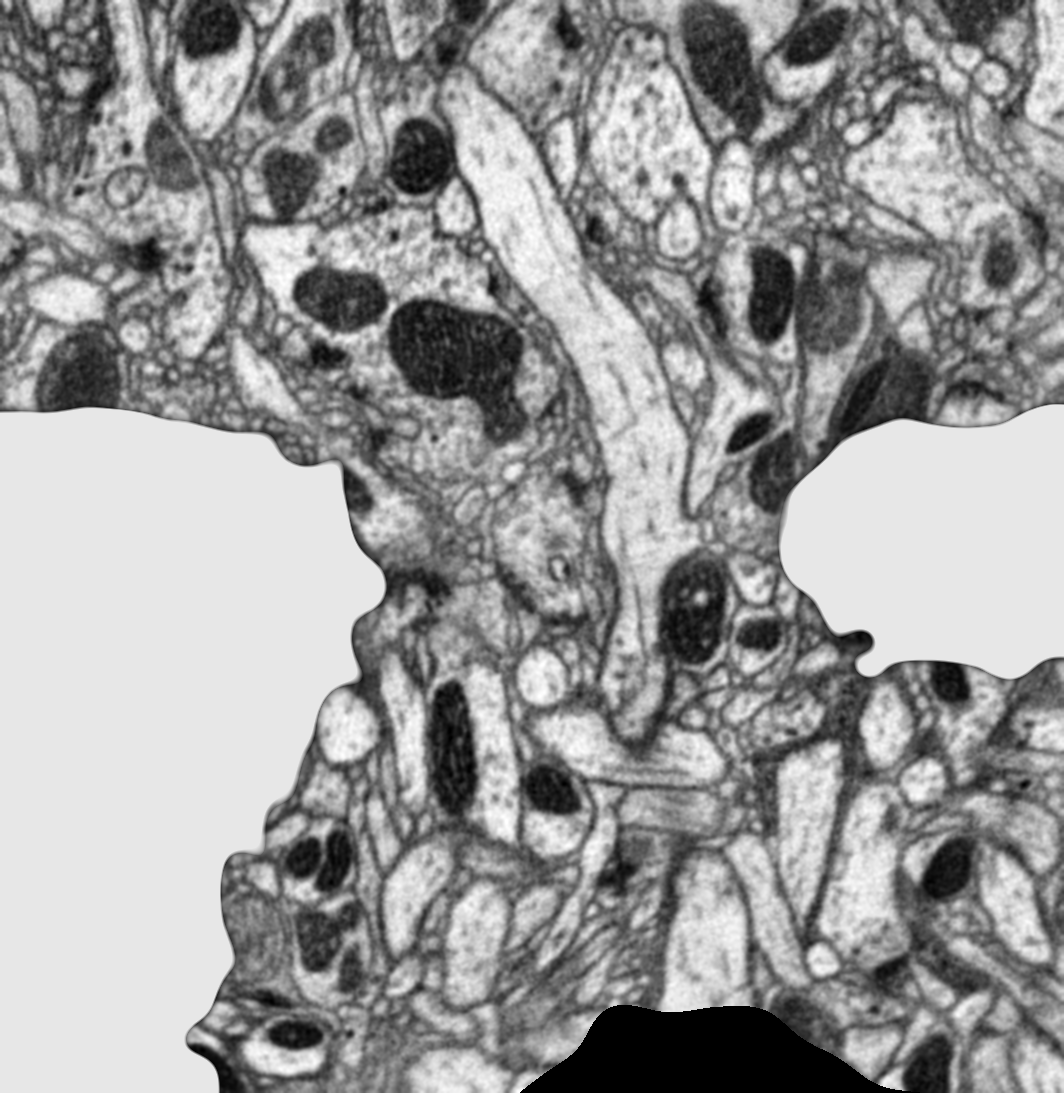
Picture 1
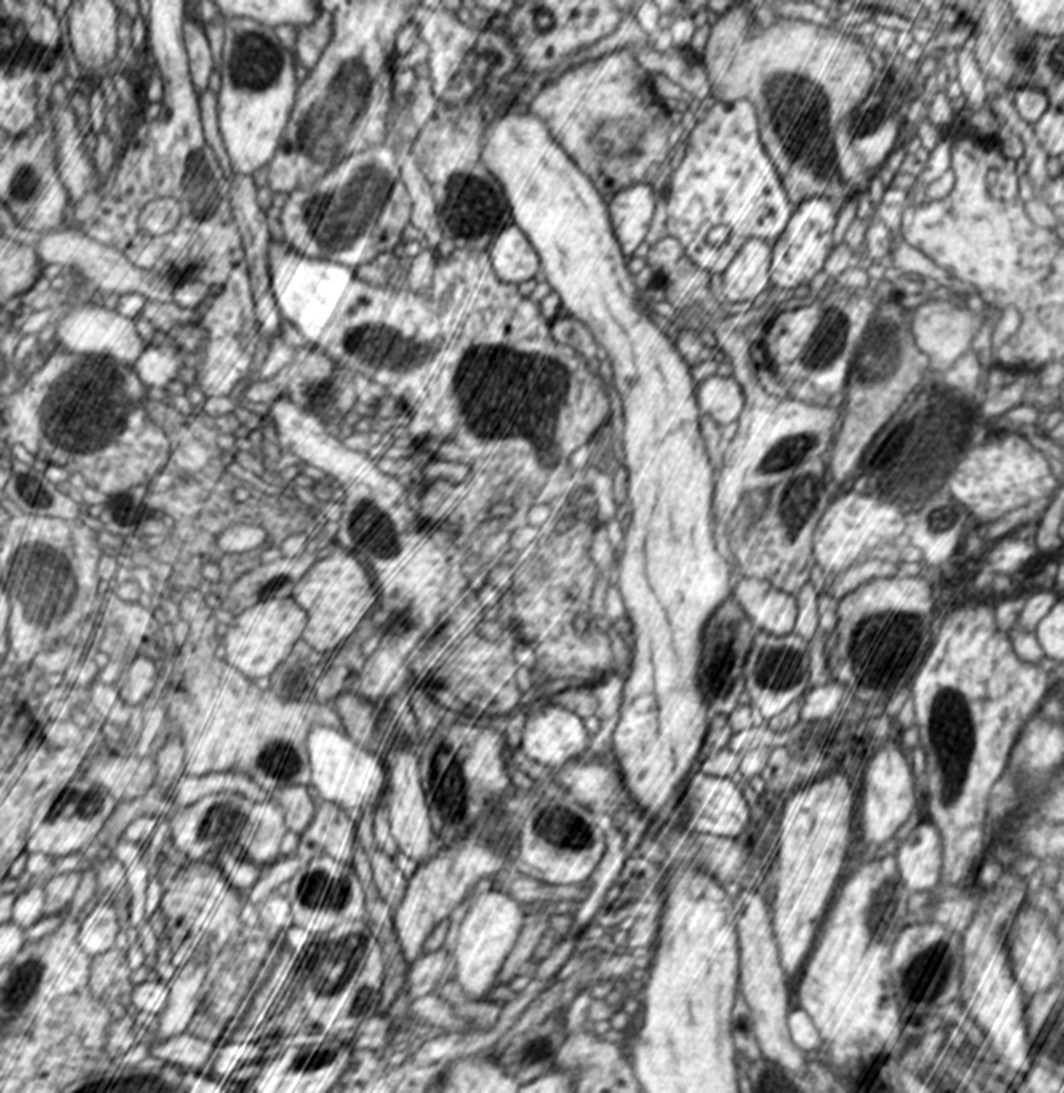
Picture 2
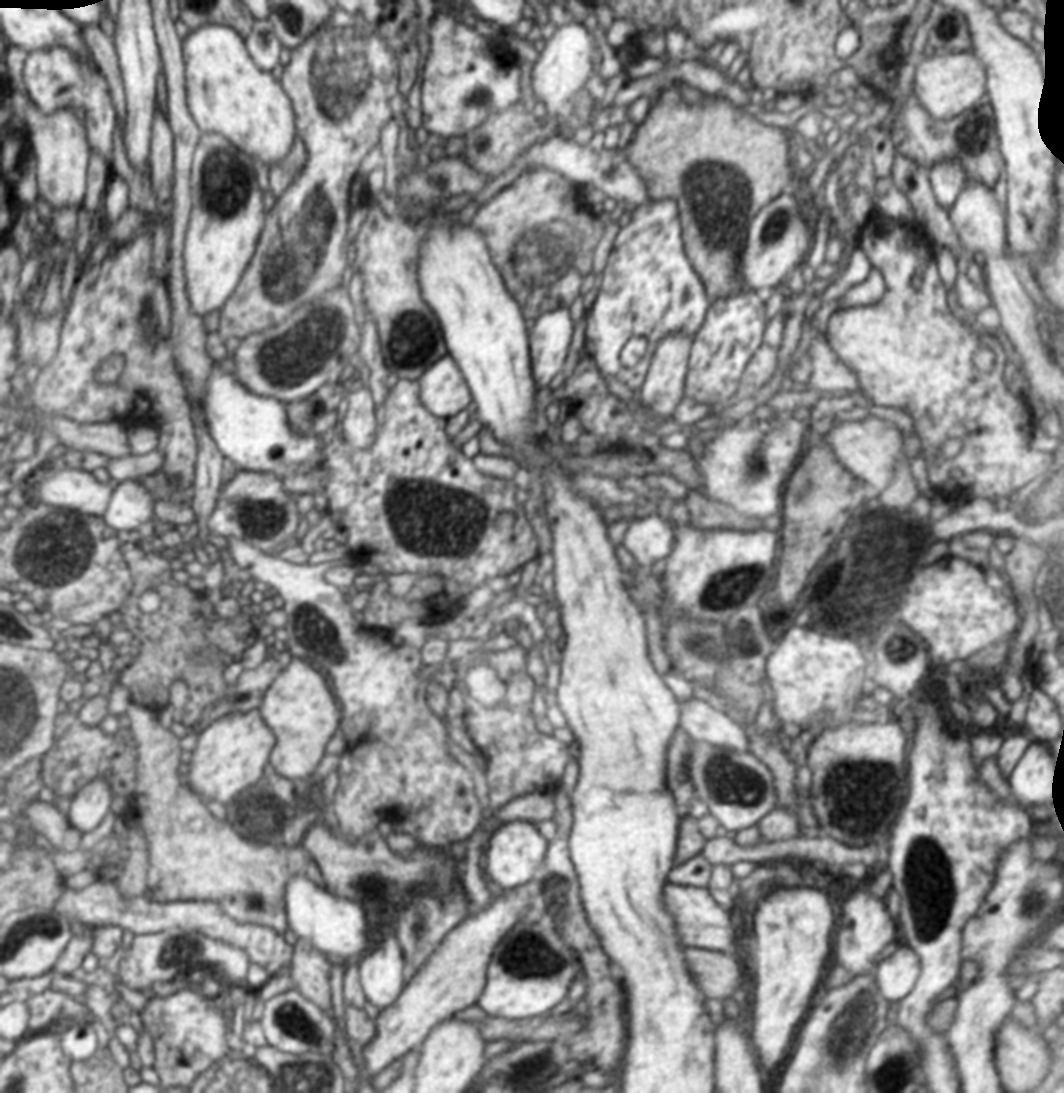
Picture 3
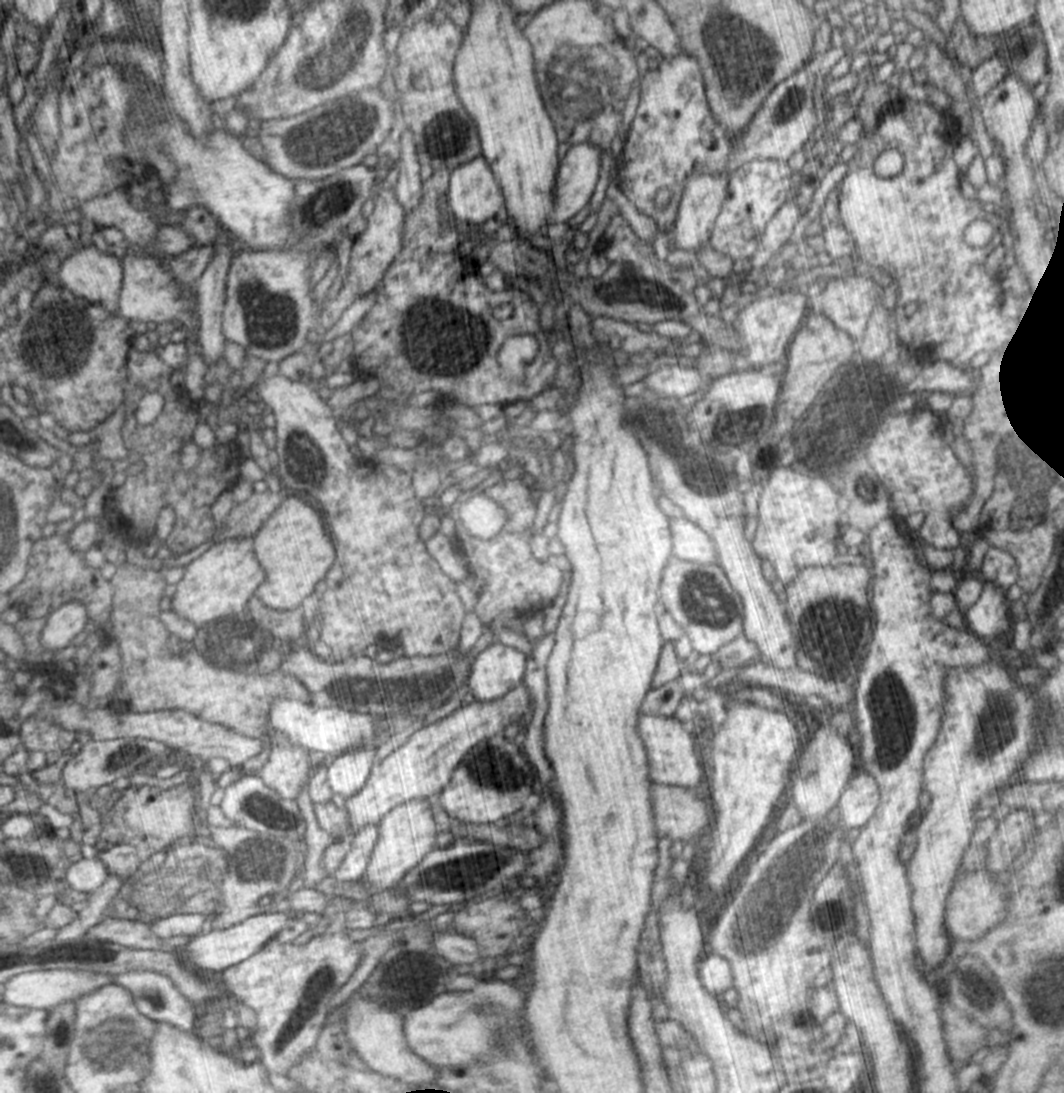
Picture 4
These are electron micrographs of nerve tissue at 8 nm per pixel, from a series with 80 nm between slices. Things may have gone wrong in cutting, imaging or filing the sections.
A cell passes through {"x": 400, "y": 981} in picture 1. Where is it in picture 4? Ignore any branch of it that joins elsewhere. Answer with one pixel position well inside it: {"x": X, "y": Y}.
{"x": 363, "y": 842}

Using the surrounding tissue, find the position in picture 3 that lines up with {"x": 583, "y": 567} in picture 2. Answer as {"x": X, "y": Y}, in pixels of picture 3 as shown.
{"x": 524, "y": 679}

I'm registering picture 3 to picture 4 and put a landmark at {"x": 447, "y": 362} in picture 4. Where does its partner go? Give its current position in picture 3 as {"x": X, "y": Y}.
{"x": 443, "y": 539}

